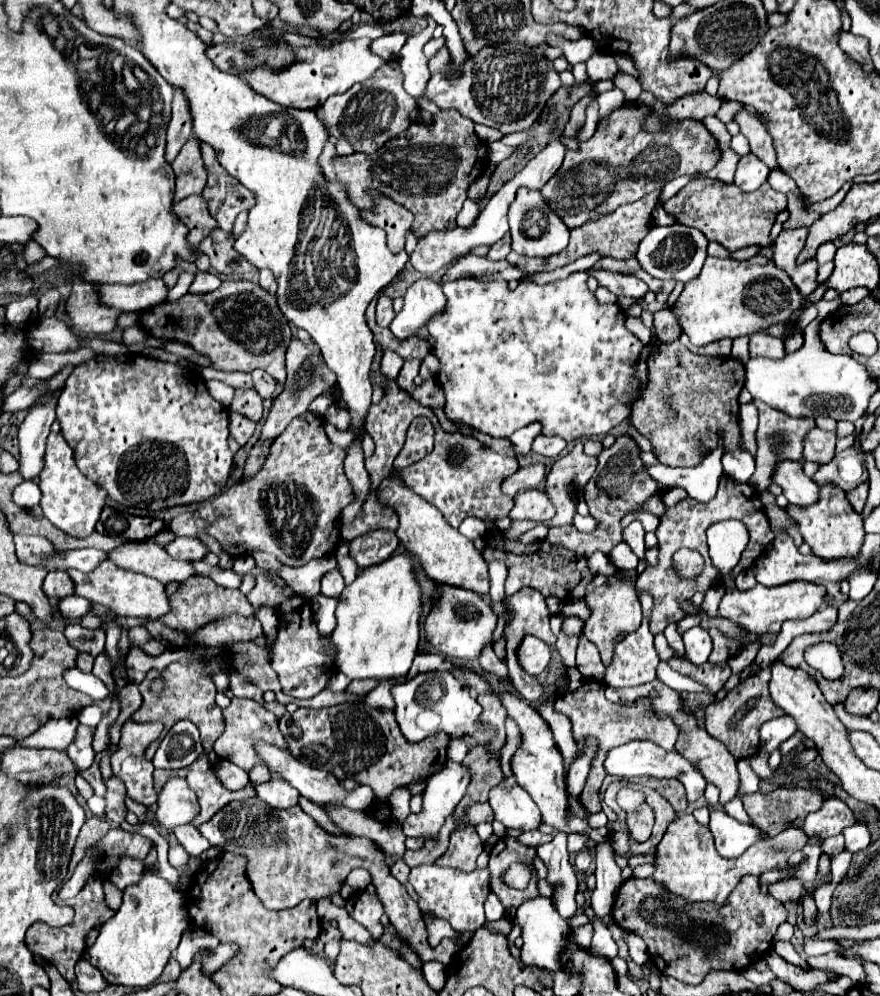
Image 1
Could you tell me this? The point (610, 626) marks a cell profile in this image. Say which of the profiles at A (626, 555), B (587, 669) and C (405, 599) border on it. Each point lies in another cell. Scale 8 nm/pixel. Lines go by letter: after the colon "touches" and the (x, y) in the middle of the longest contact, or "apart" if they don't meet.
A: touches (625, 568)
B: touches (596, 646)
C: apart

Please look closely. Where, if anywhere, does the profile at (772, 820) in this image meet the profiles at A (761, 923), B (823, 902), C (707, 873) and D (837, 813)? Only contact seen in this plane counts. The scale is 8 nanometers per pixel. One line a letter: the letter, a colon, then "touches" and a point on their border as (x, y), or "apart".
A: apart
B: apart
C: touches (786, 829)
D: touches (811, 812)

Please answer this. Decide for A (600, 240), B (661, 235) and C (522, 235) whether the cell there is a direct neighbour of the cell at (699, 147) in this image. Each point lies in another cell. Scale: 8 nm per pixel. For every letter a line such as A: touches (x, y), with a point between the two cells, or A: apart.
A: touches (616, 209)
B: apart
C: touches (554, 211)

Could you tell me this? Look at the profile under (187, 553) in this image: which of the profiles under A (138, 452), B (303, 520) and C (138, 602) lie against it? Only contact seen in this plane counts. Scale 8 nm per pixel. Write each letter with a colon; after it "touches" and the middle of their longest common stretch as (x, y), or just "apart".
A: apart
B: touches (187, 536)
C: apart

